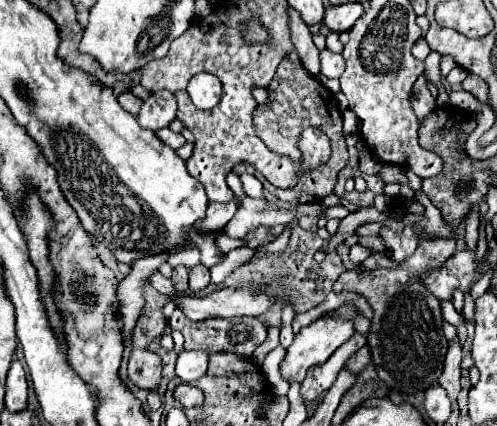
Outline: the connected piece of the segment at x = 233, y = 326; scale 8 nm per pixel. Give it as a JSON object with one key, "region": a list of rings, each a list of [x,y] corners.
{"region":[[[175,307],[173,315],[169,317],[169,327],[183,333],[187,351],[205,351],[205,353],[235,351],[243,357],[251,357],[253,351],[267,339],[267,327],[257,317],[231,317],[231,319],[229,317],[211,317],[209,321],[191,323],[191,319],[187,319],[179,307]]]}

